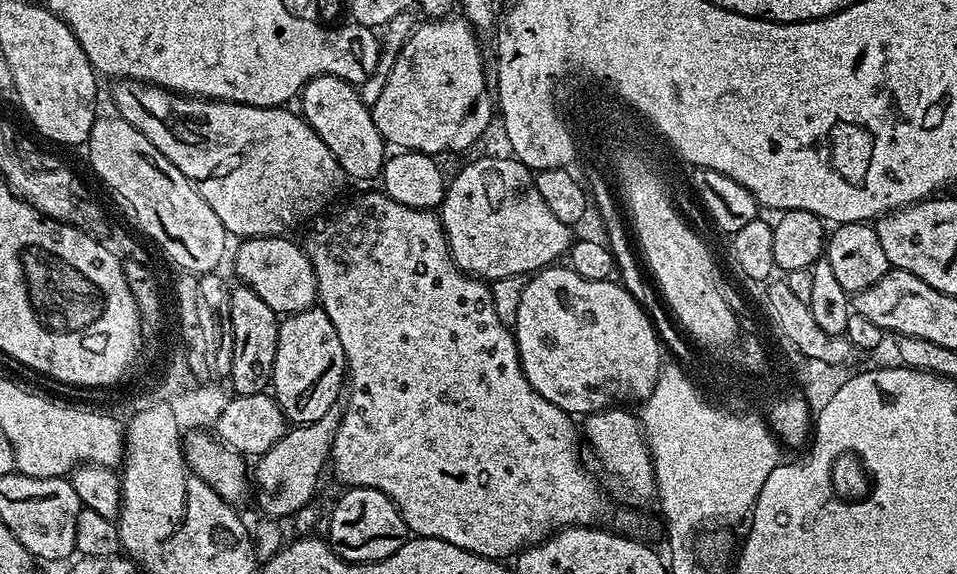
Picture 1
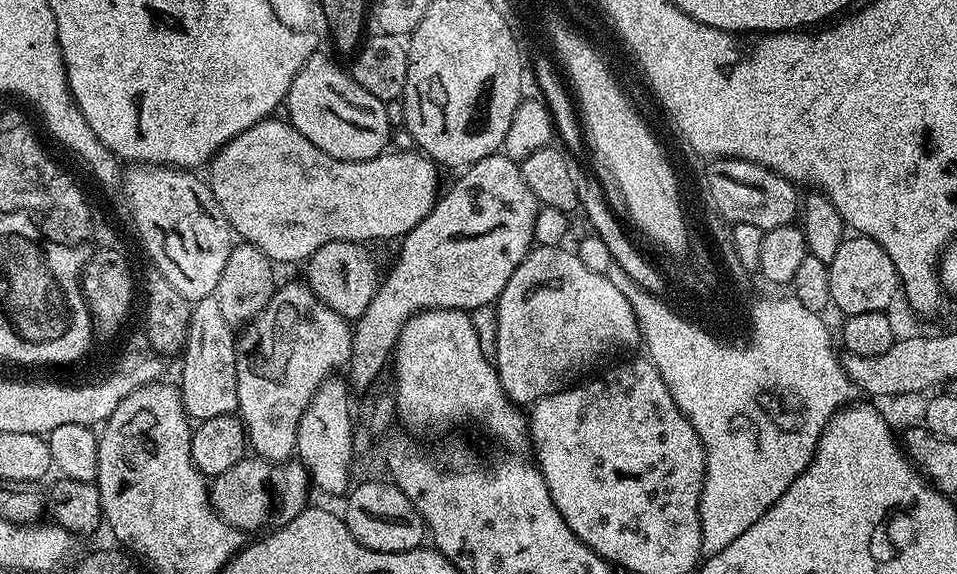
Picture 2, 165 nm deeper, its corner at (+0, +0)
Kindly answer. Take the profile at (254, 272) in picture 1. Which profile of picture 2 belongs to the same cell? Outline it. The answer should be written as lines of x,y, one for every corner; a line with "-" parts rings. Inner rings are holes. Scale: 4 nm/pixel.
354,240
326,242
326,246
319,248
306,262
308,289
322,303
330,306
330,310
334,310
349,322
360,319
382,283
381,273
376,273
376,264
372,261
371,254
364,248
367,247
363,243

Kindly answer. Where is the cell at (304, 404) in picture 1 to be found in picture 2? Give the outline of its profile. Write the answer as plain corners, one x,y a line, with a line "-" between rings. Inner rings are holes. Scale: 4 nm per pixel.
333,374
328,377
327,380
324,380
318,386
318,390
312,395
312,401
306,406
306,410
301,414
300,421
298,422
298,434
296,435
296,450
295,455
299,458
299,461
304,465
305,468
308,469
308,478
313,489
316,488
320,492
325,492
328,496
340,496
343,497
345,493
349,491
350,483
348,484
348,467
351,466
352,460
354,461
354,453
351,446
351,438
352,438
352,427
354,423
353,413
350,411
350,402
348,406
348,392
350,393
350,388
347,383
343,379
339,380
339,375

